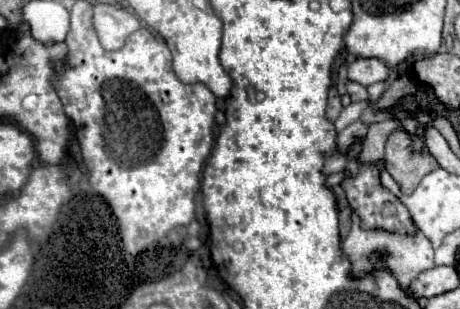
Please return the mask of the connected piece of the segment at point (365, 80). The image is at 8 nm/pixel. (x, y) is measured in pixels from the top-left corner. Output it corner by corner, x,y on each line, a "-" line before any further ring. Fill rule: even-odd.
356,59
354,63
348,65
348,79
356,81
364,87
384,81
388,77
390,69
380,61
380,59

